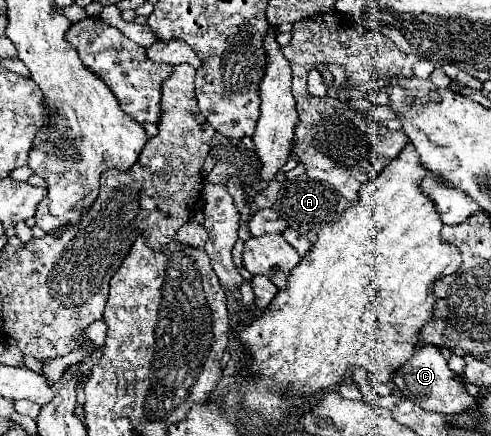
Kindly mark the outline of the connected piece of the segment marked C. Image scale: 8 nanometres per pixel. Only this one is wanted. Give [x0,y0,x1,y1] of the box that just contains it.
[394,344,474,414]

